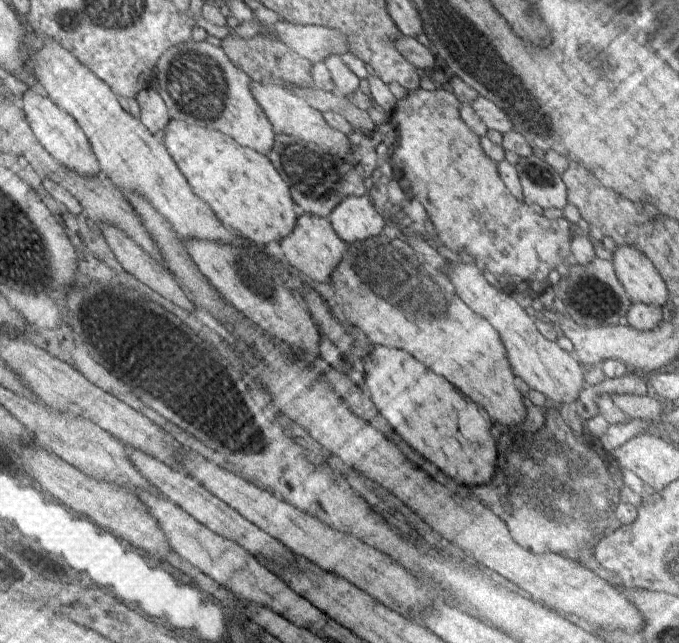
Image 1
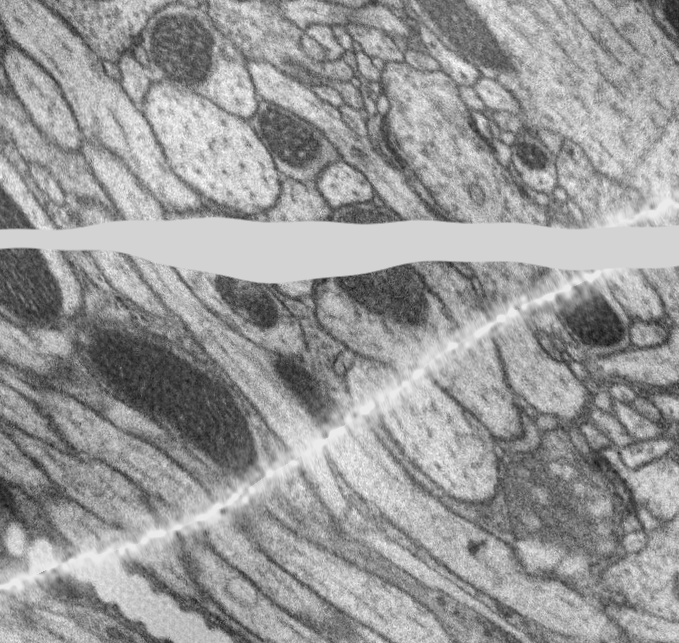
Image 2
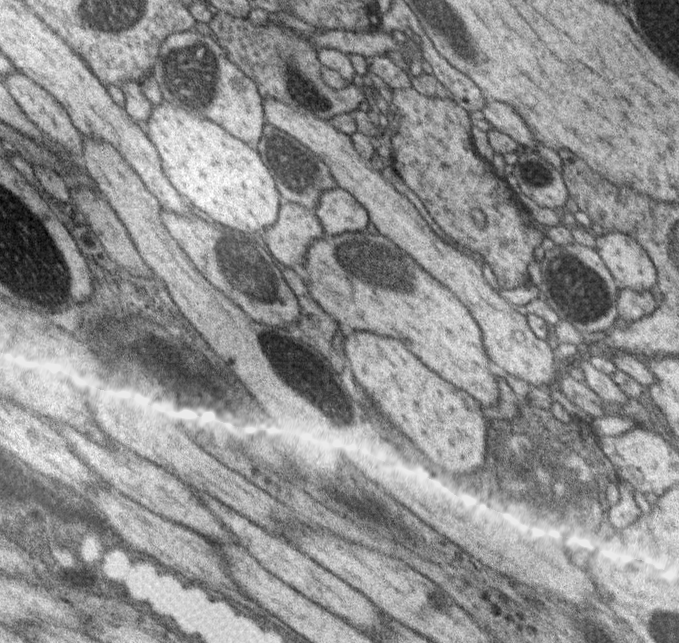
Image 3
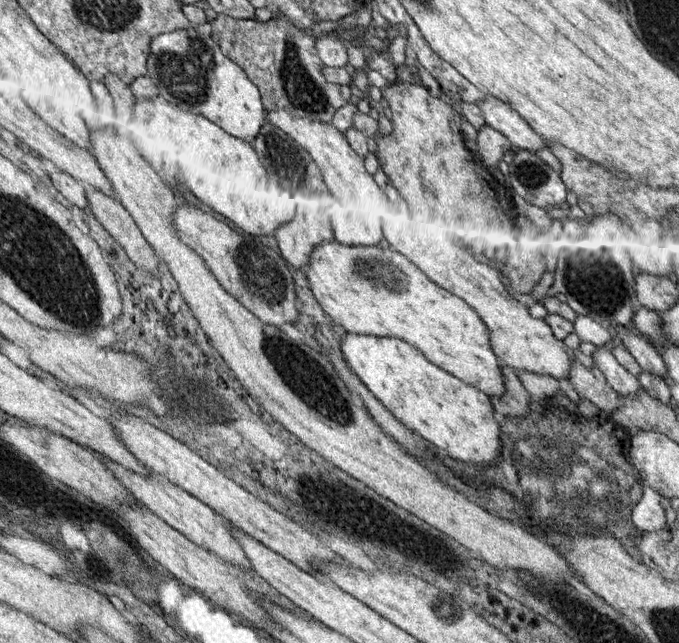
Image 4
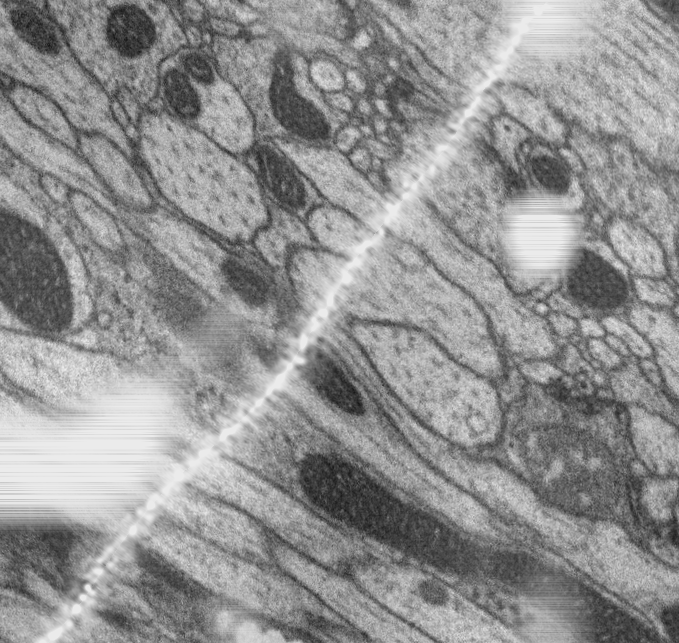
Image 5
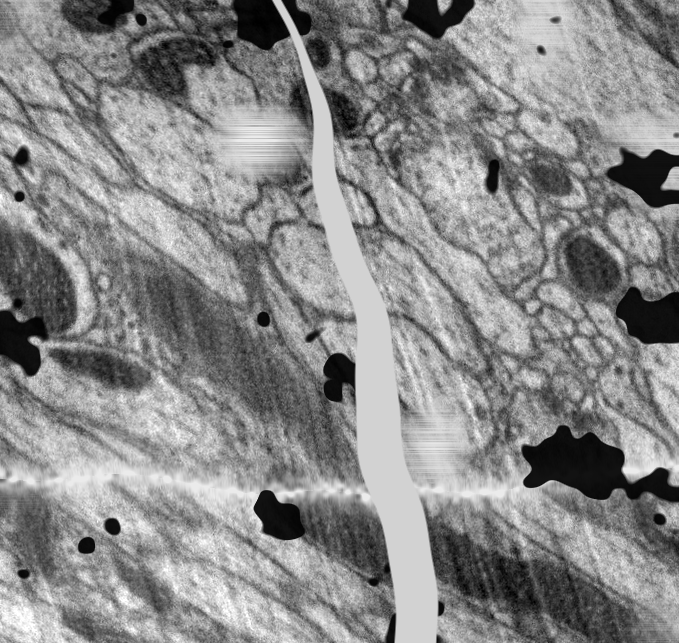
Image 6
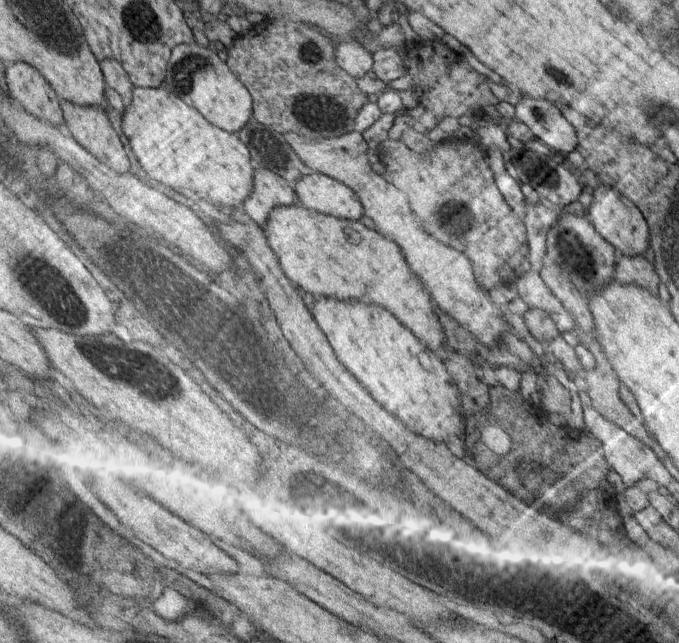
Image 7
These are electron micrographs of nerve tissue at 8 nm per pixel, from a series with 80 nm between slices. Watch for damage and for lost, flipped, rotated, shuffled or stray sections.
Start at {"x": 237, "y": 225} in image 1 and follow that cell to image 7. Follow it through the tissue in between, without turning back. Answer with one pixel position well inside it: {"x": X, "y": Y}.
{"x": 177, "y": 145}

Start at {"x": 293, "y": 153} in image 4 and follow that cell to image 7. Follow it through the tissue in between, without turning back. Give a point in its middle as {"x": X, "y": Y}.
{"x": 268, "y": 147}

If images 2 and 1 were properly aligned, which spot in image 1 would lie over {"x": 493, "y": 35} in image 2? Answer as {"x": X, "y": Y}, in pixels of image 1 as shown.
{"x": 499, "y": 58}

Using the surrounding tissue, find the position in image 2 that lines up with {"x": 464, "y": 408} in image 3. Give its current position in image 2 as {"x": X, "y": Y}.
{"x": 472, "y": 430}

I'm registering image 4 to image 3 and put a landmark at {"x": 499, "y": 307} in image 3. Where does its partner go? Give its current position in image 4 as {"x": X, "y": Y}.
{"x": 516, "y": 311}

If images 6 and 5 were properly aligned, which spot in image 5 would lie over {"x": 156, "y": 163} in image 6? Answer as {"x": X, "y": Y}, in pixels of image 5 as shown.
{"x": 169, "y": 176}

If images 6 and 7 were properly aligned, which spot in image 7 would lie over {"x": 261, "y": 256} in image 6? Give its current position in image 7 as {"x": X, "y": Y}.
{"x": 266, "y": 246}

